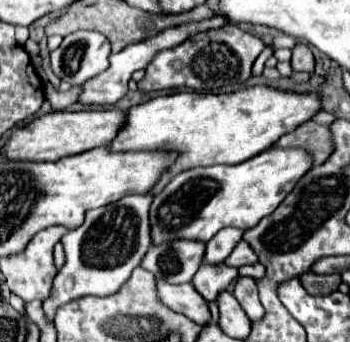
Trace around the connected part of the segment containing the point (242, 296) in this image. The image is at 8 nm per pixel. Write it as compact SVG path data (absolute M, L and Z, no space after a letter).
M238 277L234 287L234 297L250 317L250 321L258 321L264 315L264 307L258 299L258 287L252 277Z

